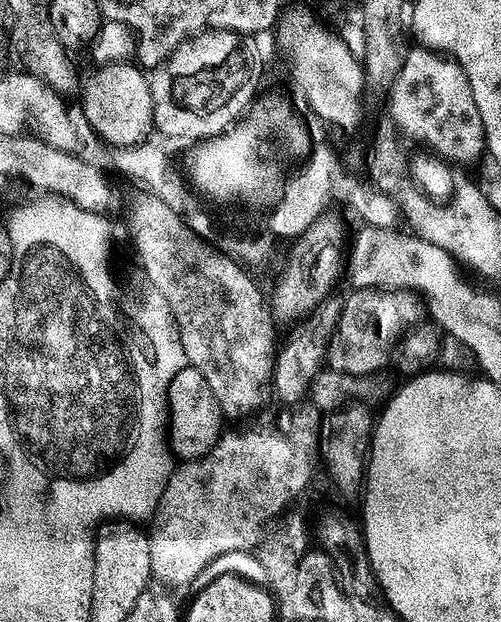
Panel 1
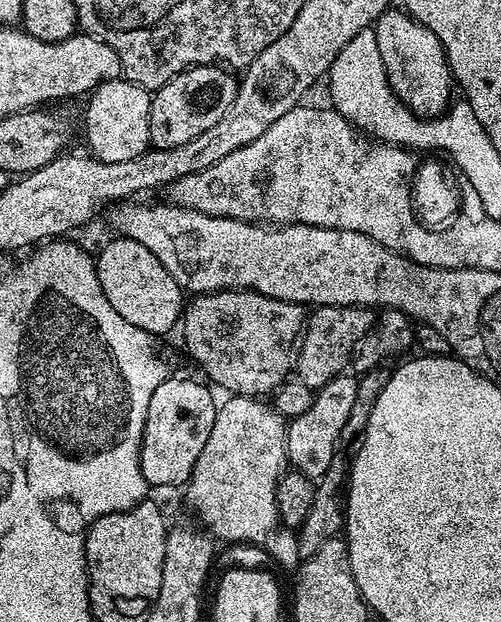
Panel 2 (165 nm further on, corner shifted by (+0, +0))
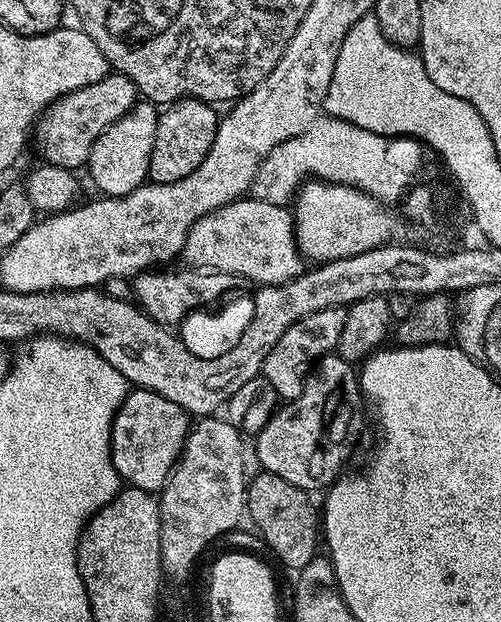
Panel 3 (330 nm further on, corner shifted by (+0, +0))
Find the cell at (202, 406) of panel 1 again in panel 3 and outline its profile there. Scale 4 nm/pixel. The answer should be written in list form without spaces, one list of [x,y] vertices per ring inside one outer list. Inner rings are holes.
[[[145,388],[129,391],[128,397],[116,411],[112,423],[112,461],[121,481],[133,488],[141,488],[143,492],[159,493],[172,473],[172,467],[176,464],[181,450],[184,449],[184,440],[188,437],[189,427],[189,413],[185,412],[182,406],[170,402],[170,398],[162,398],[162,394],[154,394]]]

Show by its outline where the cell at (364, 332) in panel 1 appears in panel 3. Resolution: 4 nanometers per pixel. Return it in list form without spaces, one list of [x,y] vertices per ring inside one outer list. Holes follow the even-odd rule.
[[[344,308],[318,310],[318,314],[310,314],[298,322],[294,322],[294,326],[290,326],[290,330],[286,330],[286,334],[282,334],[282,338],[278,338],[278,342],[274,342],[274,350],[270,350],[270,354],[266,354],[262,375],[266,378],[266,382],[270,382],[270,386],[274,386],[277,397],[281,401],[287,402],[298,398],[301,388],[306,383],[306,377],[309,375],[309,373],[307,374],[308,367],[319,356],[326,355],[325,357],[327,357],[336,352],[338,338],[342,338],[342,326],[345,322],[346,311]]]

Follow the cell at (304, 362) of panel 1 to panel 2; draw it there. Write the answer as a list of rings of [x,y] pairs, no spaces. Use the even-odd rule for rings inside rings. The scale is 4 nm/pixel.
[[[209,290],[197,295],[193,300],[196,301],[192,305],[190,303],[187,305],[182,316],[184,344],[188,347],[189,354],[208,371],[207,379],[213,385],[221,384],[226,390],[225,393],[228,394],[239,393],[241,396],[264,398],[267,397],[267,392],[268,395],[275,393],[276,389],[289,379],[294,368],[294,349],[297,347],[306,323],[305,305],[270,298],[260,292],[247,290]],[[212,312],[236,312],[236,337],[232,340],[232,349],[222,353],[221,356],[212,349]]]

